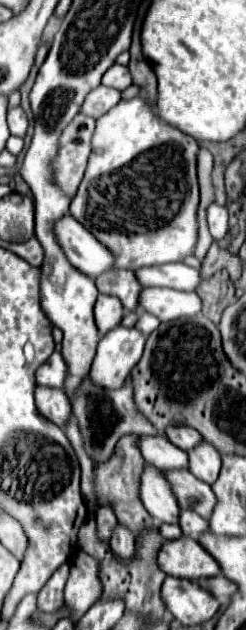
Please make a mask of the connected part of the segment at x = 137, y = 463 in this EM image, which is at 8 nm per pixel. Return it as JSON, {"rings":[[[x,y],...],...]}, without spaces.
{"rings":[[[126,434],[118,440],[118,446],[112,454],[112,458],[104,464],[96,466],[96,494],[100,498],[100,504],[112,504],[114,512],[118,516],[120,522],[124,522],[126,526],[130,526],[130,530],[134,530],[134,534],[138,534],[138,530],[142,530],[142,526],[150,526],[152,516],[144,510],[140,498],[138,498],[138,482],[140,482],[140,472],[144,466],[144,458],[140,454],[138,448],[138,434]]]}

